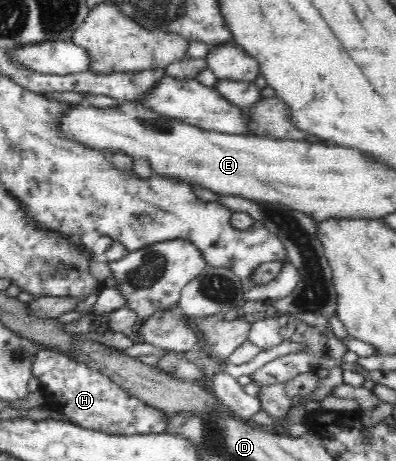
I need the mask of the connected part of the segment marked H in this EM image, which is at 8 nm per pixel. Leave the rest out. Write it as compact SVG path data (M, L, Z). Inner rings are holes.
M41 349L33 360L32 377L41 382L40 392L46 397L47 405L65 413L68 421L85 429L129 436L165 432L166 414L125 392L107 375L91 369L82 361L59 355L55 350Z

